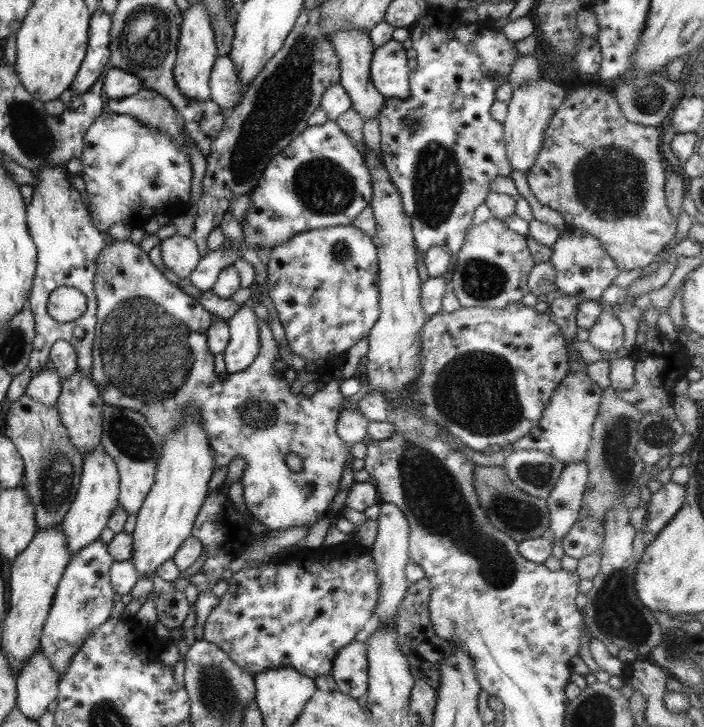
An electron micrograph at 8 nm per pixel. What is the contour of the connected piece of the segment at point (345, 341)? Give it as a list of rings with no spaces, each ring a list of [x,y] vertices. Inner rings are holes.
[[[351,225],[328,226],[293,234],[269,250],[266,258],[268,296],[283,331],[287,348],[315,363],[319,379],[343,366],[347,350],[357,341],[367,338],[379,316],[378,260],[370,237]]]

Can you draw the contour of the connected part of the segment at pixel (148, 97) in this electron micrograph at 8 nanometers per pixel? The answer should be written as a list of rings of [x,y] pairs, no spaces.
[[[142,88],[137,90],[136,94],[120,100],[105,100],[104,106],[111,112],[126,114],[142,122],[142,125],[167,133],[176,142],[178,149],[189,158],[190,148],[183,143],[183,136],[186,134],[183,128],[182,132],[177,126],[177,124],[182,125],[179,116],[171,103],[159,94]]]

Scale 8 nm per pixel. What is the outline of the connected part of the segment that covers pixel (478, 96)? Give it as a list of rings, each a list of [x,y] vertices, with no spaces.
[[[431,4],[427,5],[424,13],[409,27],[408,33],[408,37],[411,39],[411,48],[415,50],[416,66],[408,74],[408,98],[385,98],[385,103],[383,103],[379,114],[376,116],[378,129],[380,130],[380,159],[382,160],[384,169],[387,171],[391,184],[399,193],[402,209],[409,217],[415,246],[424,253],[431,246],[439,245],[455,256],[463,244],[467,229],[471,226],[470,222],[473,210],[483,202],[484,196],[490,190],[490,180],[496,176],[507,177],[512,171],[506,159],[503,125],[491,118],[489,108],[491,108],[491,104],[495,100],[495,87],[507,82],[506,76],[509,74],[511,63],[517,51],[514,49],[513,42],[509,42],[500,30],[493,29],[490,22],[479,20],[465,22],[460,19],[459,11],[443,10],[442,6]]]

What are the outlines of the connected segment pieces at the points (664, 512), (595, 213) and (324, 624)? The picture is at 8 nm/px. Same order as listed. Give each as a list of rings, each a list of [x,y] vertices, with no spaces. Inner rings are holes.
[[[669,481],[661,485],[657,491],[650,494],[646,527],[643,532],[656,535],[671,520],[684,501],[684,485]]]
[[[592,83],[583,87],[579,87],[571,94],[567,94],[563,99],[561,106],[555,110],[555,115],[551,116],[547,128],[544,130],[542,147],[539,149],[537,158],[533,164],[524,173],[531,194],[542,204],[551,210],[558,212],[565,224],[571,229],[582,230],[589,233],[599,240],[601,246],[606,250],[607,254],[615,261],[620,271],[631,270],[647,266],[654,261],[655,255],[660,252],[669,240],[675,238],[675,219],[669,212],[665,193],[665,166],[661,164],[661,154],[659,154],[659,132],[651,126],[641,126],[639,124],[627,122],[623,114],[620,112],[616,98],[611,94],[608,87]]]
[[[348,542],[338,545],[327,545],[325,548],[317,549],[297,548],[291,550],[291,553],[278,555],[275,559],[266,561],[262,565],[255,565],[255,567],[249,568],[245,565],[235,570],[228,580],[227,592],[219,598],[219,603],[211,609],[204,622],[202,638],[219,647],[239,668],[246,670],[251,675],[259,674],[260,671],[272,667],[288,666],[307,678],[314,679],[316,676],[325,676],[330,674],[332,660],[337,652],[354,640],[354,636],[374,614],[374,606],[377,604],[378,599],[378,584],[375,570],[376,566],[370,550],[361,544]]]

